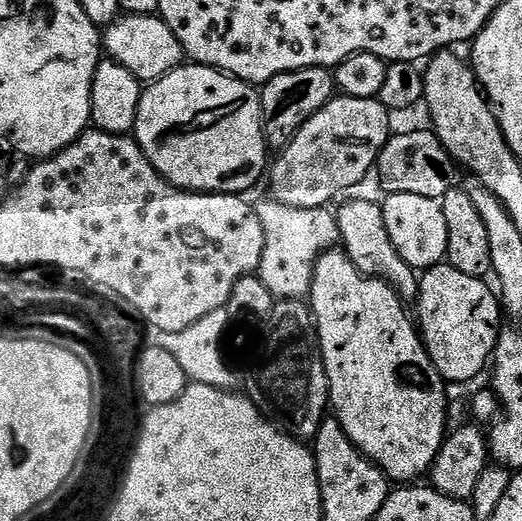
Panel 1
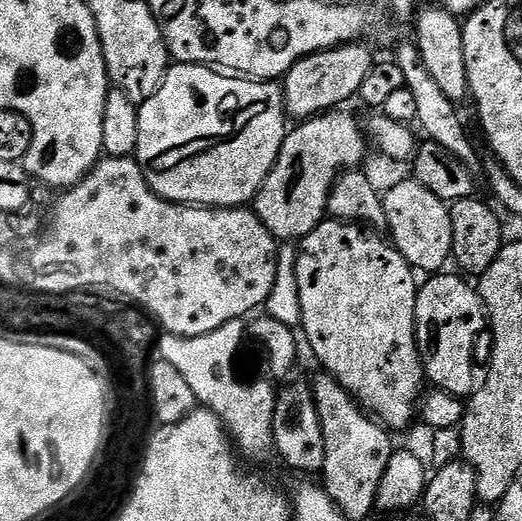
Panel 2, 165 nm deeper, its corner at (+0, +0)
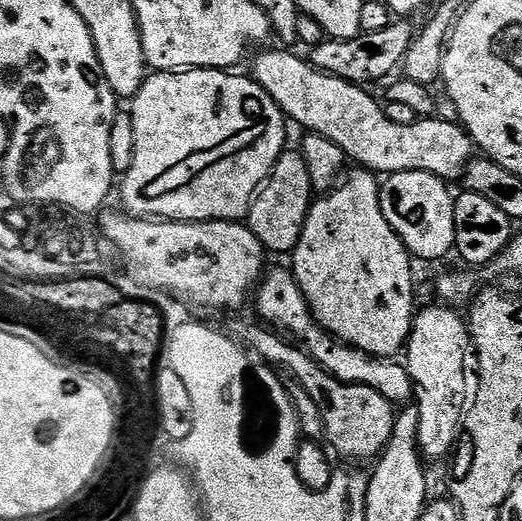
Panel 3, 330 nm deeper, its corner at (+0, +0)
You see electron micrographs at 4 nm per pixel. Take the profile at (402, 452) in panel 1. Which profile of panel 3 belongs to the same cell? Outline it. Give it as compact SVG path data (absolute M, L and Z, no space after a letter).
M367 171L357 172L357 176L350 177L345 184L343 181L331 192L321 195L308 209L300 241L290 256L290 271L296 277L312 316L327 332L343 344L362 350L367 356L396 358L399 352L401 355L405 351L408 335L412 333L414 260L390 222L386 222L386 214L382 214L381 181Z

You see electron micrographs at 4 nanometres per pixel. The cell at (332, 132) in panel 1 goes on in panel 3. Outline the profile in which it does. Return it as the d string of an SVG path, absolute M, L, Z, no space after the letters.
M285 150L273 166L266 183L256 193L252 208L249 210L246 223L248 228L258 238L258 242L269 253L291 253L300 241L304 229L304 220L308 209L314 203L314 193L310 182L310 170L306 170L303 151Z

